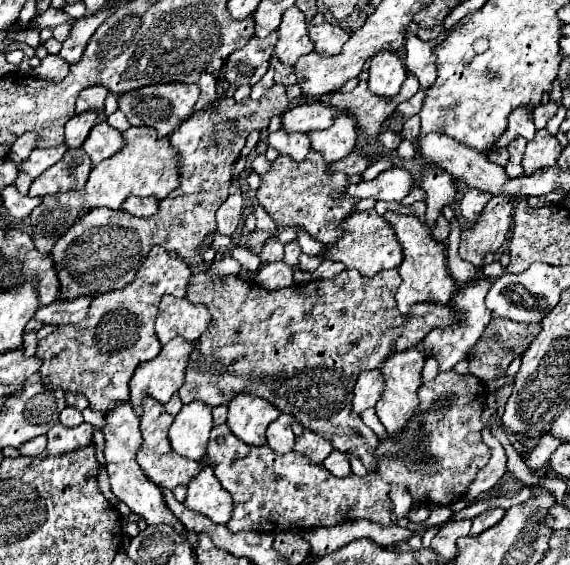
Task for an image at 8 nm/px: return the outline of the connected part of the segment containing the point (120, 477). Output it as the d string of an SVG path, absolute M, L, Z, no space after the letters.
M118 402L114 410L104 412L104 458L106 458L106 468L110 474L110 488L114 496L118 496L134 514L142 516L146 524L160 526L160 524L170 524L176 532L182 530L182 526L174 520L174 514L166 508L166 502L162 498L162 492L146 480L146 474L142 472L140 464L136 462L136 450L142 444L140 428L138 428L138 416L134 408L130 408L130 402Z

